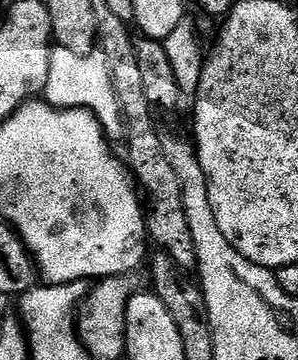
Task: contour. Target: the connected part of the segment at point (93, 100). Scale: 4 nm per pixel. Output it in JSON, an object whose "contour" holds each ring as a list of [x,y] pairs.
{"contour":[[[56,45],[48,55],[48,74],[42,97],[55,109],[89,109],[109,138],[116,139],[119,133],[121,136],[120,104],[114,95],[110,67],[106,67],[106,55],[102,52],[93,51],[79,57],[74,55],[74,51],[66,51],[66,47]]]}

